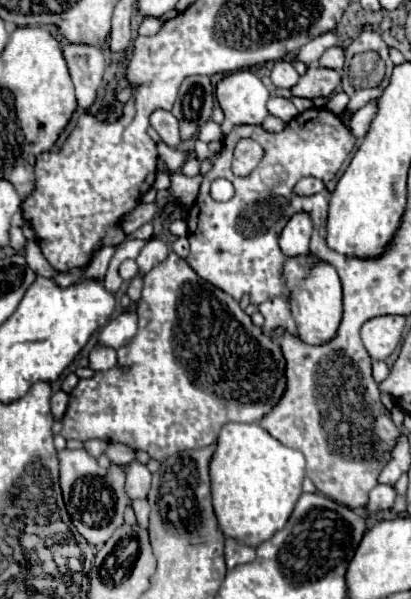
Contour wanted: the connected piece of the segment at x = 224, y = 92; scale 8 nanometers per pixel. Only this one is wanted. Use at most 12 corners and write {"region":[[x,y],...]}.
{"region":[[249,69],[225,75],[215,95],[233,126],[261,125],[269,91]]}

